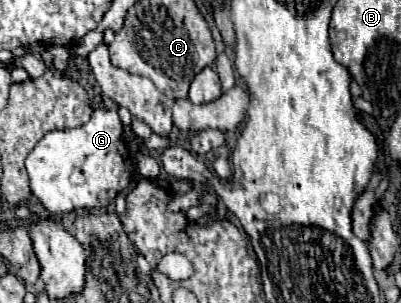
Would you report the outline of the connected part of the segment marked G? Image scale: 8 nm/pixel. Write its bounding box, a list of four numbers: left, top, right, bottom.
[26,109,134,213]

